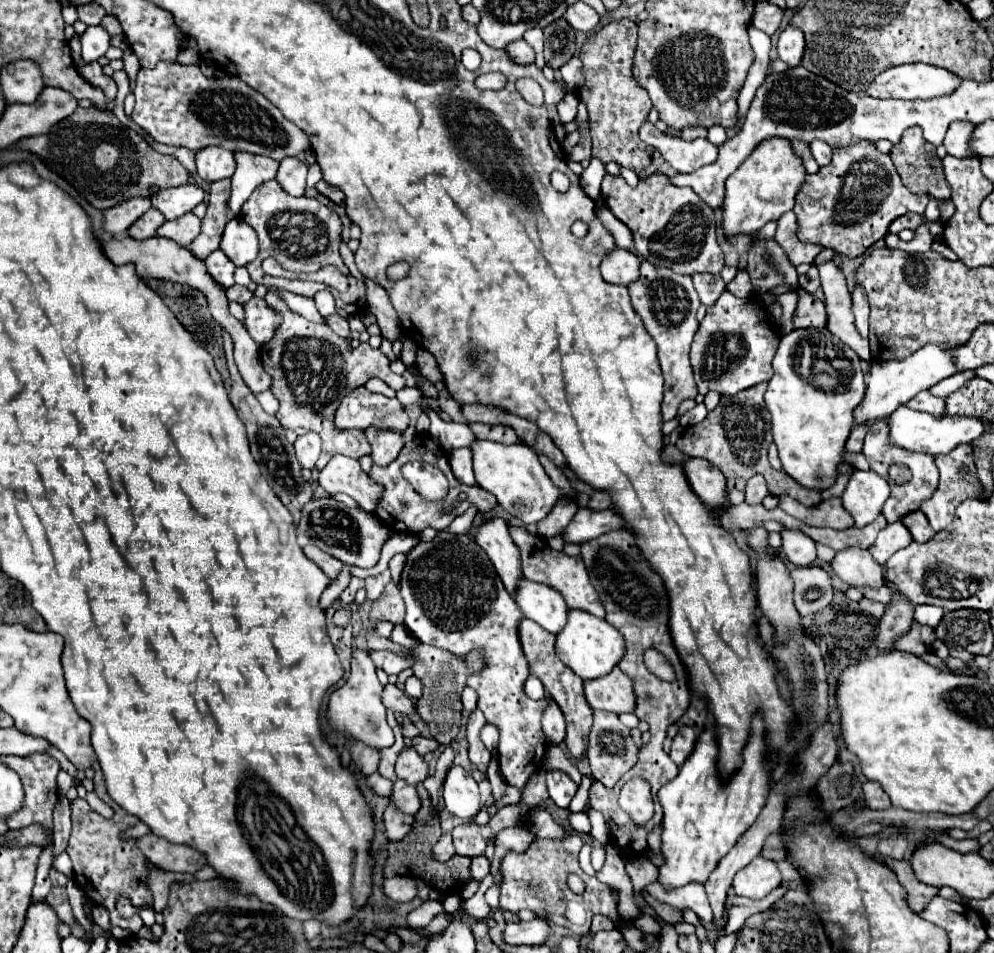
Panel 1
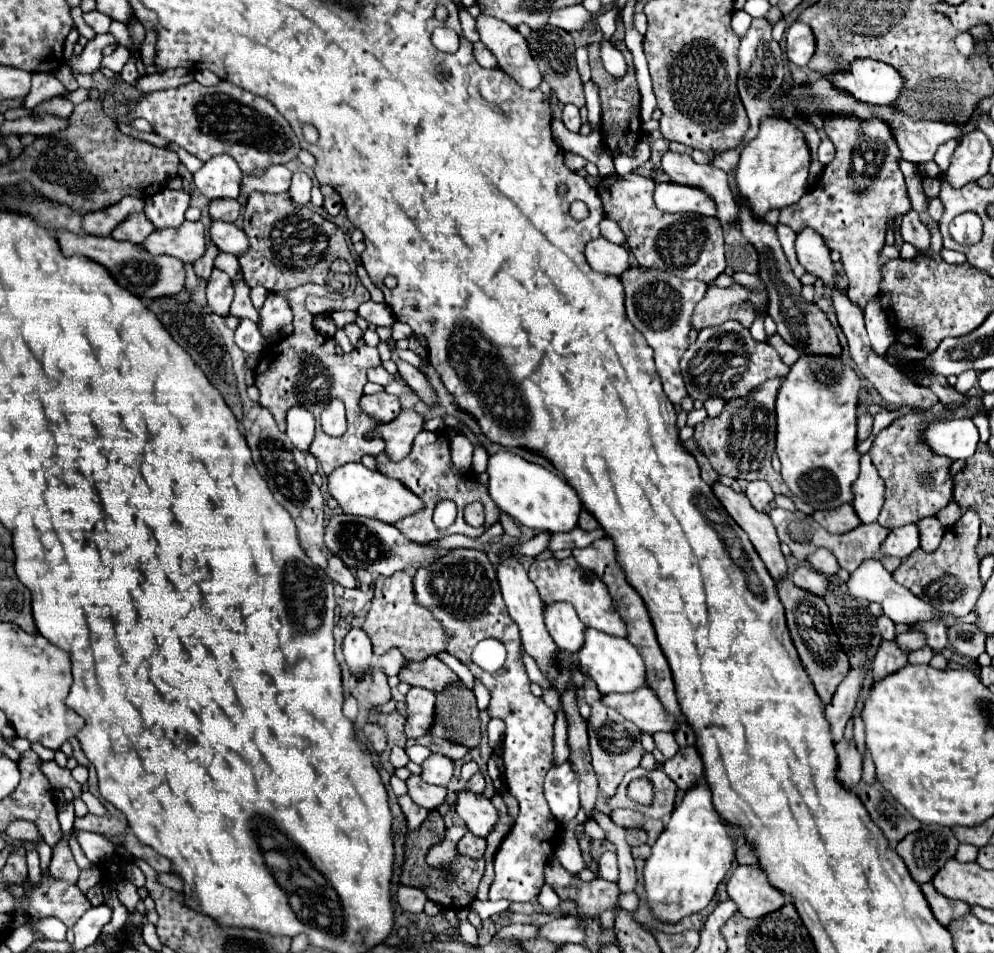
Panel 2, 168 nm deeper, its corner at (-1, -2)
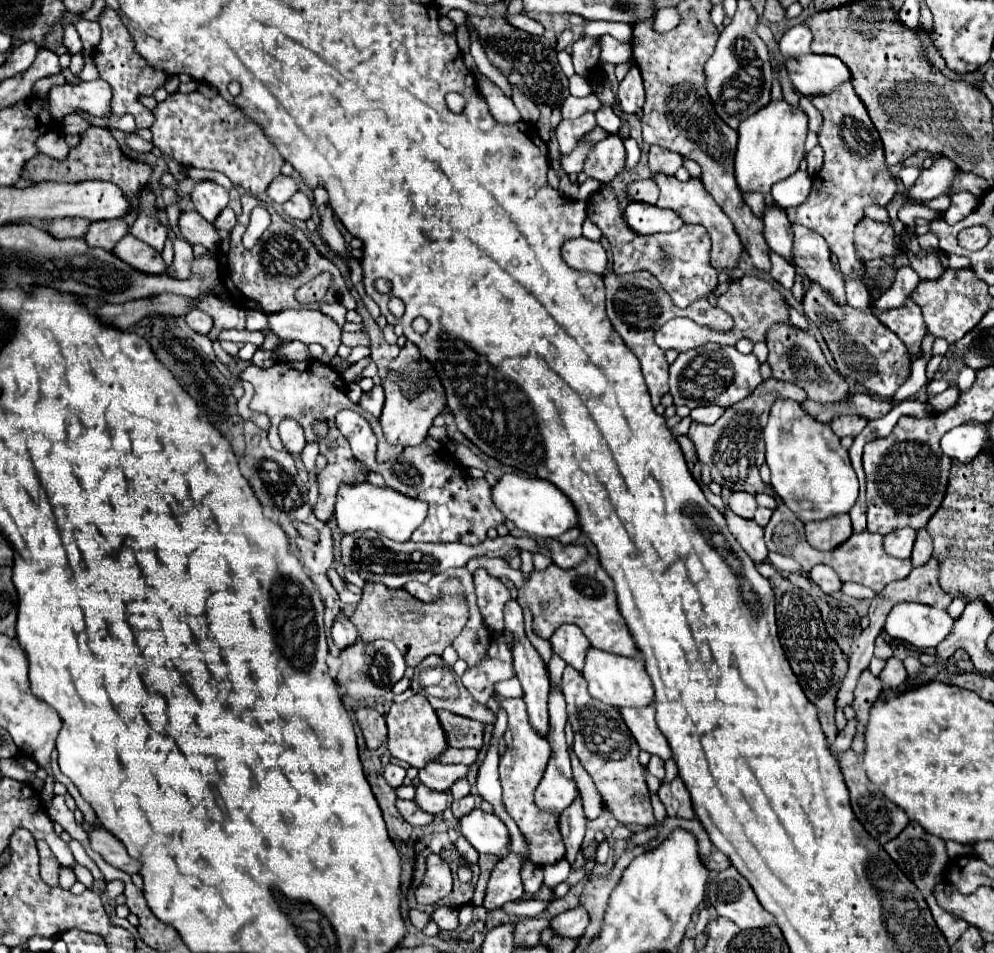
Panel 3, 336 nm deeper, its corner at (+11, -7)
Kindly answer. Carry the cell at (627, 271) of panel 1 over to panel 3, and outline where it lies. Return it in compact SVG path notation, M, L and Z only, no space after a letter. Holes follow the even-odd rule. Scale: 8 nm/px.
M585 237L571 239L563 245L563 259L569 267L577 271L603 275L607 269L607 253L603 245L597 241L589 241Z

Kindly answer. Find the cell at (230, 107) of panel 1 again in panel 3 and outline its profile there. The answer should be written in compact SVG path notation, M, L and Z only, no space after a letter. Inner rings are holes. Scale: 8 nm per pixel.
M193 91L187 95L173 93L165 101L157 103L157 107L153 109L153 117L155 117L155 123L151 125L153 145L159 147L161 153L171 155L179 165L185 165L185 167L221 171L233 181L233 185L245 189L251 195L265 193L267 185L281 173L281 165L285 163L281 153L271 143L271 139L263 135L263 129L259 129L259 125L255 125L253 121L247 121L247 117L243 117L243 111L237 105L231 105L229 101L225 101L221 95L207 99L199 91Z

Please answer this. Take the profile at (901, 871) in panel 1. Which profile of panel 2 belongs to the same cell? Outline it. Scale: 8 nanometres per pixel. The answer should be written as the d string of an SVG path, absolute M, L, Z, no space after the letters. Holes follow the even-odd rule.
M923 884L921 886L923 894L927 896L927 902L931 904L931 910L935 912L935 918L943 924L943 926L949 926L953 920L959 920L963 918L965 914L971 912L971 908L967 904L963 904L961 900L951 900L943 894L939 894L933 884Z

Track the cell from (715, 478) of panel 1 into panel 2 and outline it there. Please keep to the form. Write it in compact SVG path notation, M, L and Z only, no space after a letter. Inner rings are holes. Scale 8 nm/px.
M721 482L713 484L713 492L725 506L725 510L731 514L731 518L747 532L769 574L775 580L787 574L785 556L779 550L779 538L771 518L765 512L757 512L745 494L733 492L729 486L723 486Z

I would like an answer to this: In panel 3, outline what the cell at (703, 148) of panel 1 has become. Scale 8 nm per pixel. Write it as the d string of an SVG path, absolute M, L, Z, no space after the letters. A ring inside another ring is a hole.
M655 173L651 179L659 185L659 201L657 201L659 207L669 207L669 209L677 211L685 223L699 223L709 231L711 243L713 243L711 265L717 271L725 271L725 269L735 267L739 253L743 251L743 245L741 245L741 241L733 229L731 219L723 213L723 209L715 203L715 199L709 197L703 183L699 179L693 179L693 177L689 181L679 181L675 175L665 175L665 173Z

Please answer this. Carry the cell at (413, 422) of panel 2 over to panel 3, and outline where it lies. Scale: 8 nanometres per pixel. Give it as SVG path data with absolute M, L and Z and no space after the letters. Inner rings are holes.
M407 343L401 349L399 357L389 365L389 375L383 381L383 389L385 407L379 421L387 443L403 447L419 445L427 437L427 429L431 427L433 419L445 407L445 391L437 373L413 343Z

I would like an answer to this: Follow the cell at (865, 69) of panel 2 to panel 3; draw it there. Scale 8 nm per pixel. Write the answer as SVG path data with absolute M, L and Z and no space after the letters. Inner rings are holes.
M809 55L801 59L785 59L793 87L807 97L833 93L843 83L851 83L851 71L839 57Z

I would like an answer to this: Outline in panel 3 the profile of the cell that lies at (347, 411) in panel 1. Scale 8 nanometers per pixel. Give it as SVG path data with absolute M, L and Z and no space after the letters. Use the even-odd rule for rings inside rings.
M377 383L369 393L363 393L359 405L361 405L367 413L371 413L373 417L379 419L379 417L381 417L381 409L383 409L383 401L385 401L383 387Z

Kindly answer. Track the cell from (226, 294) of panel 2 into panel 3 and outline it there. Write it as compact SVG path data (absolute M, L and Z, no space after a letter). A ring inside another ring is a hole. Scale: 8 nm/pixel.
M199 309L189 311L189 313L185 315L185 319L187 319L187 325L189 325L191 329L195 329L197 333L209 333L211 327L213 327L211 315L207 315L207 313L199 311Z

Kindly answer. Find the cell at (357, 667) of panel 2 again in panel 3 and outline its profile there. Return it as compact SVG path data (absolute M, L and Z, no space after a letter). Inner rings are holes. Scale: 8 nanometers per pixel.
M341 619L341 621L333 623L331 637L333 637L333 643L339 649L347 649L347 645L355 645L355 641L357 641L357 629L355 629L355 625L349 619Z

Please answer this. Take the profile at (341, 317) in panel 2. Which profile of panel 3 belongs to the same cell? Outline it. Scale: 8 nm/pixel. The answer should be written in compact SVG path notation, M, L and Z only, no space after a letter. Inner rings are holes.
M311 309L285 310L283 313L271 313L269 327L281 337L281 339L297 339L303 343L319 343L325 347L325 354L317 361L328 364L333 355L337 353L341 341L341 329L337 323L323 315L321 311Z

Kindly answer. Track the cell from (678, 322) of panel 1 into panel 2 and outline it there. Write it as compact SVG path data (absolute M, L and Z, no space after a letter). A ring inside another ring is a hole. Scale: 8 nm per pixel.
M629 268L619 276L625 288L625 310L631 324L645 336L647 344L655 352L655 366L657 374L663 382L667 398L677 406L681 404L681 398L687 396L683 376L679 372L679 360L689 348L689 330L691 330L691 312L707 292L707 284L699 280L679 280L677 276L671 276L669 272L659 270L647 270L647 268Z

